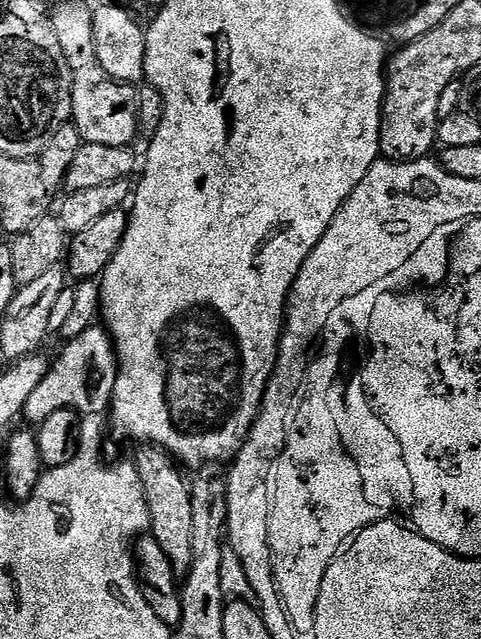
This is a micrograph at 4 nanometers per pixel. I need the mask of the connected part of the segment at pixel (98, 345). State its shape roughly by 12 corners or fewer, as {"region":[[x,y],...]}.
{"region":[[94,325],[63,344],[23,418],[103,416],[113,406],[116,344]]}

